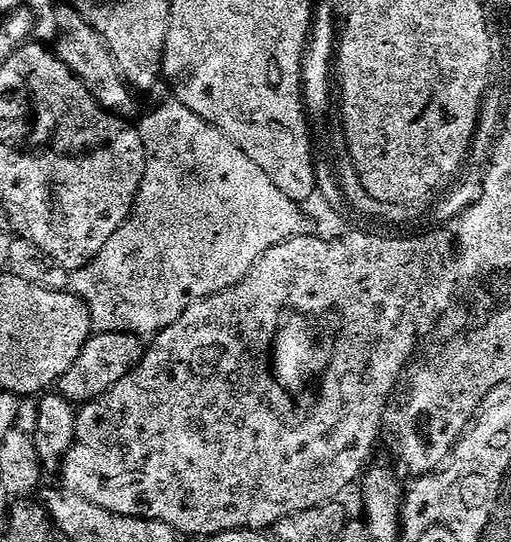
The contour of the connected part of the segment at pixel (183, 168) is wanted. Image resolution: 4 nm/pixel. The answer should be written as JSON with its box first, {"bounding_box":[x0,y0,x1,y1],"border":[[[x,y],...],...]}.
{"bounding_box":[69,91,311,339],"border":[[[168,91],[159,93],[155,94],[158,101],[156,107],[152,108],[146,115],[144,113],[141,116],[141,119],[143,118],[141,123],[138,123],[137,126],[142,146],[145,149],[146,161],[144,179],[140,183],[138,194],[134,197],[134,210],[130,212],[130,218],[116,231],[116,235],[112,235],[112,239],[108,239],[104,251],[100,251],[100,255],[96,255],[96,259],[92,259],[84,268],[75,269],[70,274],[69,288],[75,296],[87,305],[93,328],[99,333],[126,332],[138,334],[142,339],[149,338],[164,327],[168,327],[176,319],[180,319],[180,315],[192,302],[211,297],[213,293],[219,293],[238,282],[242,282],[248,275],[250,268],[259,261],[260,255],[264,255],[264,251],[268,251],[293,237],[305,237],[311,232],[311,218],[309,216],[306,218],[302,214],[303,206],[297,201],[288,199],[288,195],[284,195],[284,191],[280,191],[280,187],[276,187],[276,183],[272,182],[268,173],[261,170],[252,159],[248,158],[248,155],[236,146],[232,139],[228,139],[214,125],[200,119],[194,111],[189,111],[188,107],[173,97],[172,93]]]}

